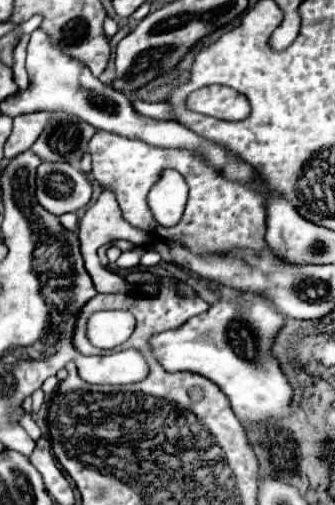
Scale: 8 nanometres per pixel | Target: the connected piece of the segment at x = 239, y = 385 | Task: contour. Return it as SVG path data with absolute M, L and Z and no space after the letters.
M218 283L212 285L218 295L216 303L206 313L190 317L178 329L154 335L150 339L154 357L170 373L192 371L214 381L230 399L244 427L268 425L274 419L288 417L292 413L290 403L294 391L272 353L274 339L284 327L286 317L278 313L264 295L244 293Z

